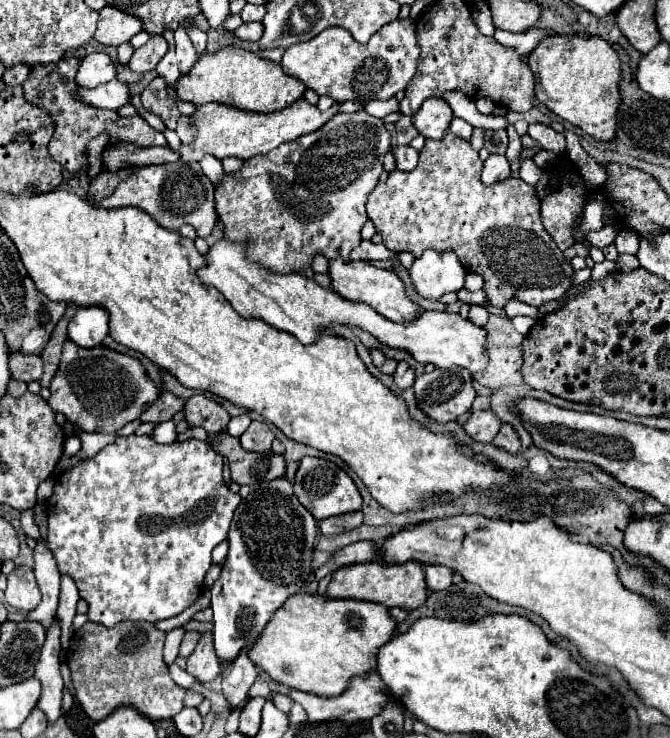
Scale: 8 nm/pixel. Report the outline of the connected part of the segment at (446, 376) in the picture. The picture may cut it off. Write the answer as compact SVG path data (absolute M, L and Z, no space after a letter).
M451 367L451 369L435 369L433 373L423 373L415 379L413 393L417 397L419 409L433 419L435 423L449 423L455 421L459 415L467 413L471 409L471 403L475 399L473 379L471 373L463 367Z

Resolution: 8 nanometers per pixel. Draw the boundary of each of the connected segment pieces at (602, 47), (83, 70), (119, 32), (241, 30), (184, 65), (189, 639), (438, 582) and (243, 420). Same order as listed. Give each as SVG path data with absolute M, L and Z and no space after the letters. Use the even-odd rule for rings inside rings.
M549 35L529 55L535 75L535 99L551 113L575 127L581 127L597 141L615 137L615 115L619 109L619 55L601 37Z
M91 53L81 59L77 71L77 85L79 87L97 87L101 83L115 79L115 65L107 53Z
M107 5L99 11L95 39L103 45L115 45L117 47L121 43L127 43L135 33L139 33L141 27L143 27L141 19Z
M243 23L233 31L233 35L241 41L257 41L263 35L263 25L261 23Z
M179 27L175 31L175 43L177 43L177 61L179 61L179 71L181 75L187 75L191 71L191 67L195 65L195 61L199 59L189 35L187 35L187 27Z
M187 631L187 633L185 633L185 637L183 637L183 641L181 641L179 655L181 655L181 657L189 657L189 655L191 655L191 651L195 649L197 641L199 641L199 633L197 633L197 631Z
M425 565L425 581L427 581L427 589L429 591L443 591L451 585L451 577L453 573L447 567L433 567L433 565Z
M239 415L239 417L233 417L229 423L227 423L227 433L229 435L235 435L235 437L239 437L239 435L243 435L245 433L245 429L249 427L249 423L251 423L251 419L247 417L247 415Z

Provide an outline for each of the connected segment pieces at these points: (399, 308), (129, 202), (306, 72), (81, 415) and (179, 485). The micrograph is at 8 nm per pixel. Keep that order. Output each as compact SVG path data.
M333 259L329 261L329 277L331 277L331 285L333 289L343 295L345 299L349 301L361 301L361 303L367 303L371 305L379 315L387 317L387 319L393 319L393 321L411 321L415 319L415 315L421 311L419 305L415 305L405 289L403 289L403 283L401 279L393 273L393 271L387 271L387 269L377 269L365 261L351 261L351 263L345 263L341 259Z
M175 161L167 165L149 165L139 167L131 173L131 177L123 179L113 195L105 201L93 201L95 205L113 209L113 207L137 207L153 217L157 225L169 231L177 231L181 225L189 223L199 237L207 237L217 223L215 199L213 199L213 183L203 173L199 163Z
M407 17L387 23L365 45L357 43L347 29L329 27L315 39L289 47L283 53L281 67L317 95L329 95L337 101L369 103L373 99L391 99L397 91L403 91L417 71L417 59L419 45L415 41L415 21Z
M65 341L65 345L63 345L63 357L61 357L55 377L51 379L49 389L51 389L51 397L49 397L51 409L55 413L63 413L69 423L75 423L77 427L81 427L87 433L93 433L93 431L95 433L113 433L113 431L121 429L123 425L127 425L129 421L139 419L139 415L159 397L159 389L151 383L143 365L137 359L111 351L101 345L93 347L93 349L83 349L71 341Z
M129 435L129 437L119 437L113 445L103 447L93 459L81 461L79 465L75 465L69 471L63 471L57 479L55 479L55 491L51 495L51 499L47 501L47 513L49 513L49 549L55 555L57 561L57 569L63 575L69 575L77 589L81 599L85 599L89 603L89 619L105 625L105 627L113 627L115 623L121 621L159 621L159 619L169 619L179 615L181 611L185 611L187 607L191 607L203 587L203 579L205 573L211 567L211 551L227 537L233 513L239 505L241 497L231 493L229 487L223 481L223 457L219 453L215 453L207 441L199 441L199 439L187 439L183 443L169 443L169 445L157 445L149 435L137 437L137 435Z

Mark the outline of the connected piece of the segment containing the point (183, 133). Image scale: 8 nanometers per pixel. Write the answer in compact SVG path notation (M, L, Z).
M181 115L181 117L179 117L175 131L177 131L177 135L181 137L183 143L191 143L191 139L195 137L195 127L191 127L187 115Z

